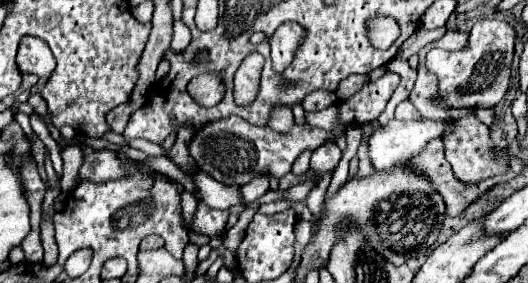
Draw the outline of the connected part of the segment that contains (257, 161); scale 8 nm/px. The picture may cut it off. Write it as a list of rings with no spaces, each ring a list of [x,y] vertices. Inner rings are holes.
[[[226,116],[212,124],[206,124],[190,142],[190,154],[198,162],[200,170],[208,172],[214,180],[222,184],[248,184],[258,176],[282,178],[292,170],[294,160],[304,150],[314,150],[326,140],[334,140],[332,134],[320,128],[302,128],[294,126],[288,134],[274,132],[272,128],[258,128],[242,120],[240,116]]]

